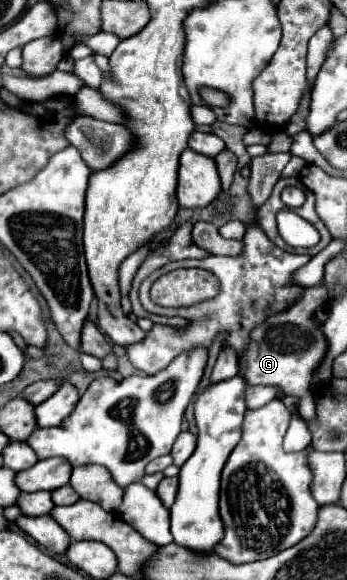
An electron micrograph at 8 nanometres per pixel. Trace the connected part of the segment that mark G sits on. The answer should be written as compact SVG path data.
M324 285L308 287L304 299L290 307L288 311L270 317L266 323L252 331L252 343L248 345L246 355L240 359L240 373L246 377L250 385L276 385L286 395L294 395L300 399L298 413L304 419L316 416L314 398L310 392L310 383L314 373L322 365L328 341L320 331L320 325L314 321L314 311L328 299L328 291Z

